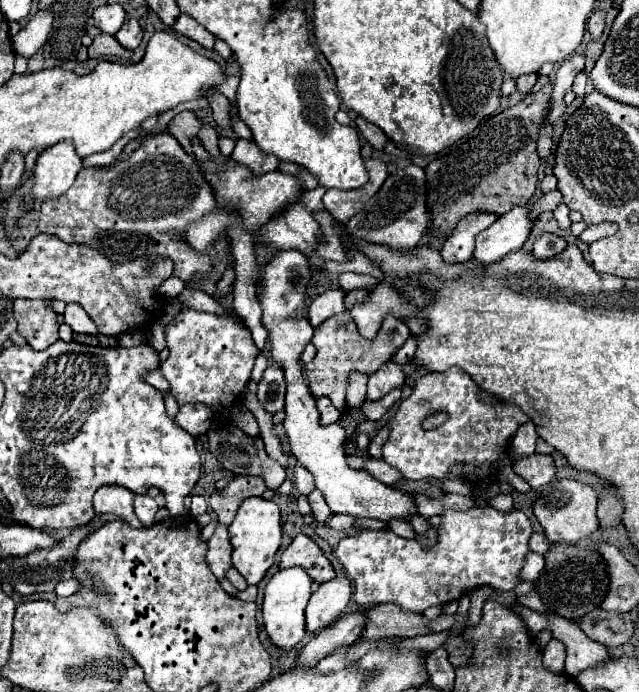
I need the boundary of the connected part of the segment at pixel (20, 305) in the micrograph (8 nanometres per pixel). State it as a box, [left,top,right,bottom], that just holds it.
[14,301,58,349]

